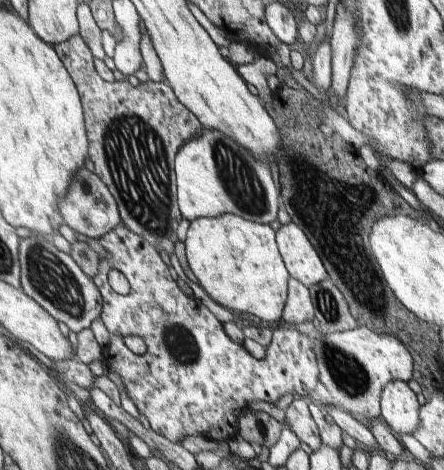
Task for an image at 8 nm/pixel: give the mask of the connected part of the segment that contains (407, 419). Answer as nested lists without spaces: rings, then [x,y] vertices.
[[[392,381],[381,390],[381,416],[397,434],[412,435],[418,428],[420,405],[404,381]]]

